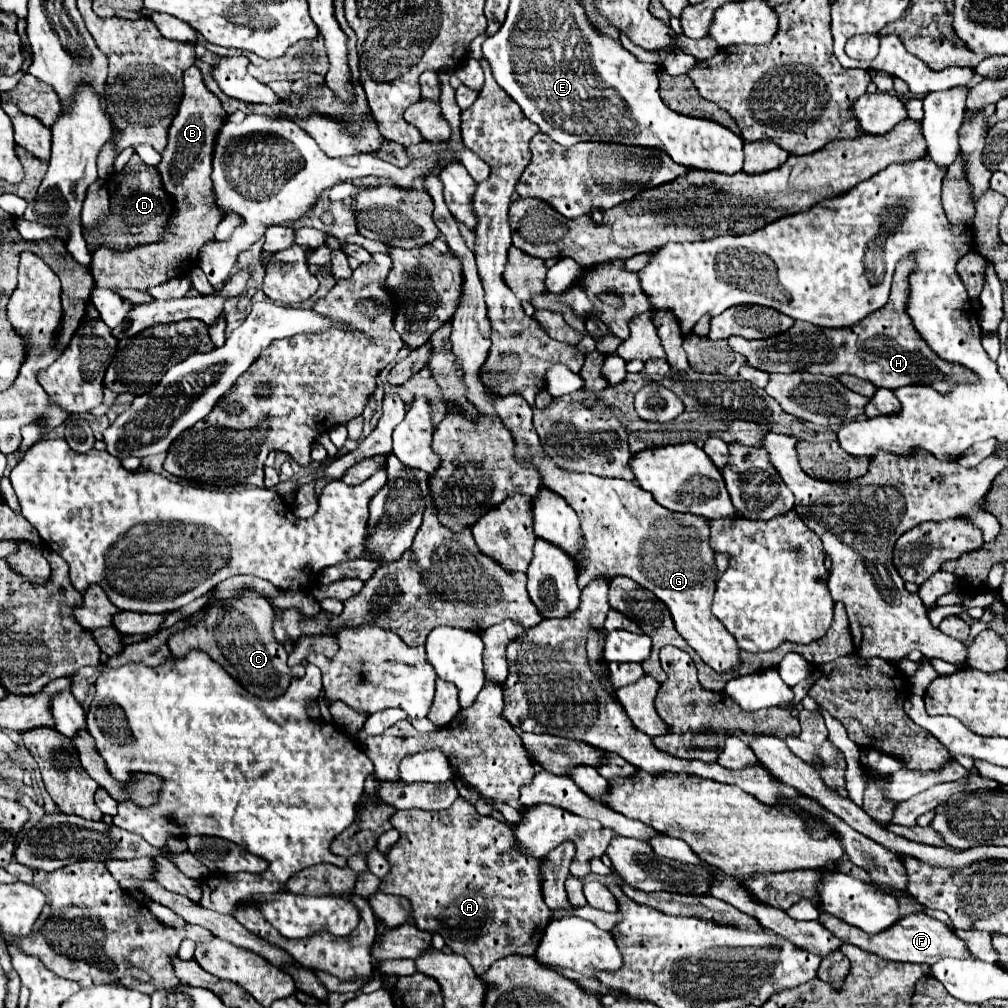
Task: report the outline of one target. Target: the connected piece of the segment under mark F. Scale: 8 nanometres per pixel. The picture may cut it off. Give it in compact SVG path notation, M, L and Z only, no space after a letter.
M912 913L904 919L900 919L898 927L892 927L890 931L882 931L878 935L868 935L858 927L852 927L836 917L830 915L820 915L820 923L832 931L834 935L842 935L842 939L846 939L846 943L852 943L864 951L876 953L882 959L888 961L904 961L904 963L922 963L922 965L932 965L944 957L954 957L954 959L974 959L974 955L968 951L966 943L962 939L958 939L954 935L954 931L948 929L946 923L928 917L924 913Z

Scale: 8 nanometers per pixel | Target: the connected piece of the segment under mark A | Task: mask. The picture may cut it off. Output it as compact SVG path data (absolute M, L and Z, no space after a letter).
M456 799L456 803L444 811L396 811L390 821L394 829L398 829L400 839L384 855L390 873L380 879L380 889L410 901L410 917L418 929L424 931L424 927L432 927L434 933L440 933L446 945L454 953L464 955L478 975L482 975L494 961L508 955L534 955L552 915L542 899L542 887L538 887L538 863L542 861L526 859L526 855L514 851L514 835L510 835L506 823L490 815L478 815L478 811L464 799Z

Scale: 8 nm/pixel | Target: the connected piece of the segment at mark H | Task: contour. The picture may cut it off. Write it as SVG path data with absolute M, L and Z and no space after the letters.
M912 257L902 259L902 263L896 269L892 293L886 307L882 307L882 311L876 311L874 315L868 315L866 319L862 319L852 327L824 329L806 321L796 321L786 333L776 337L758 339L758 341L744 339L744 337L730 337L728 343L732 351L744 355L750 367L766 373L808 371L808 373L824 373L832 377L848 373L884 389L922 383L934 387L936 391L946 393L954 387L954 383L974 379L974 375L970 375L970 371L966 371L964 367L954 367L954 363L946 363L934 357L932 351L926 347L926 343L922 343L920 335L914 333L910 317L904 311L906 295L908 295L908 275L912 267L914 267Z

